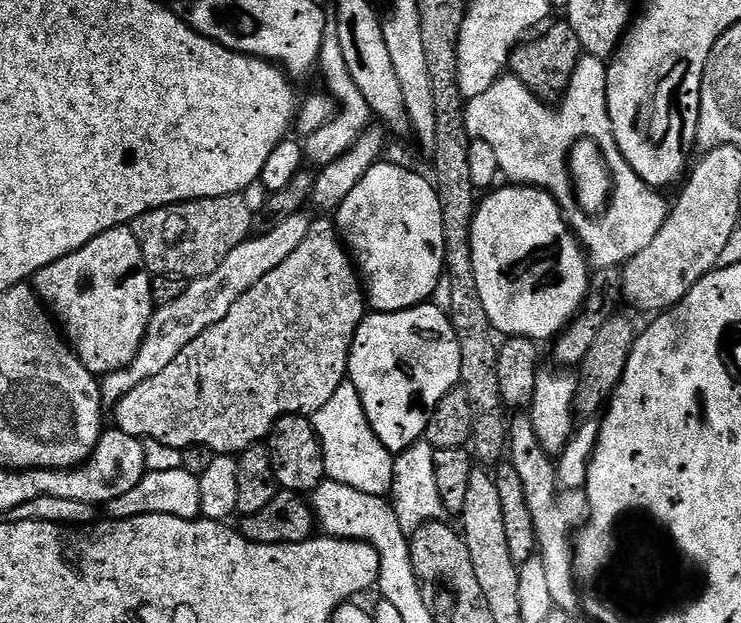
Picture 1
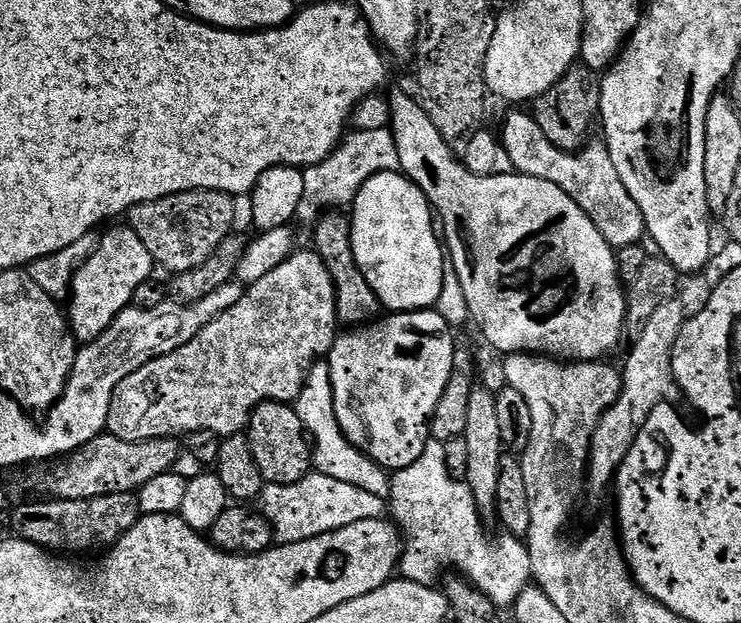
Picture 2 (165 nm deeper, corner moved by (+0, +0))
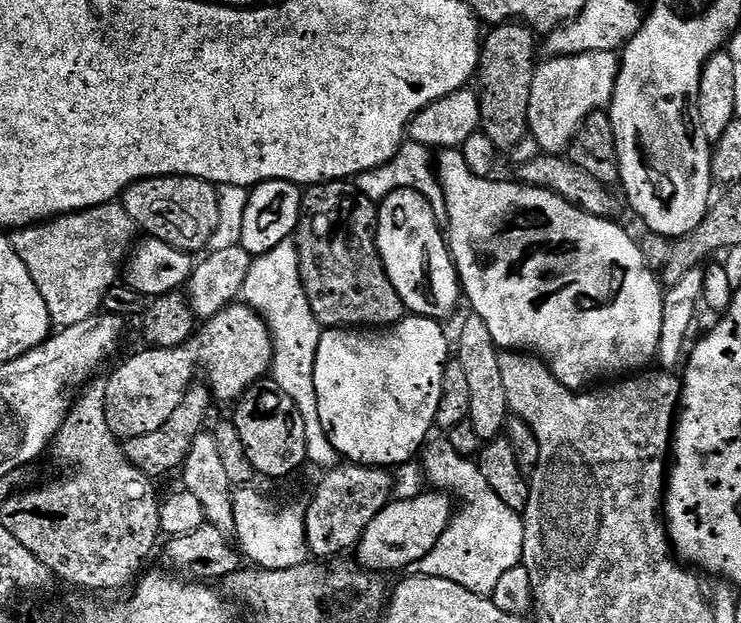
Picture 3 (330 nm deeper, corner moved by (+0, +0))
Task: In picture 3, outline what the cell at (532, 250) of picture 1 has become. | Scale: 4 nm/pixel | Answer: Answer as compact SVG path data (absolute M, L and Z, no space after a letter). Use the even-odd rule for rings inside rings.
M445 148L435 157L434 167L437 179L440 181L442 194L445 195L446 239L448 251L456 263L456 272L460 276L460 286L463 299L469 304L471 311L490 330L490 338L494 338L496 347L501 350L511 350L531 354L544 361L552 369L554 378L562 386L573 390L584 390L597 382L609 378L620 378L625 374L636 374L647 369L648 363L657 359L662 336L662 310L664 309L665 289L658 279L657 273L649 268L639 243L624 228L615 224L615 219L602 216L591 216L570 202L563 200L558 194L550 194L541 188L531 188L519 182L496 180L479 176L466 166L466 158L457 149ZM516 220L516 236L500 236Z

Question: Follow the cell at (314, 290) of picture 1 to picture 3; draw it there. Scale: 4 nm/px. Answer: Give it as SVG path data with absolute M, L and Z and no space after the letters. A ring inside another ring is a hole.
M233 302L209 320L203 321L192 339L182 346L177 348L148 346L143 350L145 352L140 352L137 356L130 357L125 364L118 365L116 373L109 378L108 384L103 385L106 420L110 430L121 441L138 438L142 434L154 434L158 426L165 424L166 418L170 418L170 414L178 410L188 389L194 383L192 368L201 368L204 371L203 379L206 381L206 387L213 401L235 402L244 395L247 388L253 388L261 383L269 375L272 367L272 335L268 332L268 325L258 313L243 302Z

